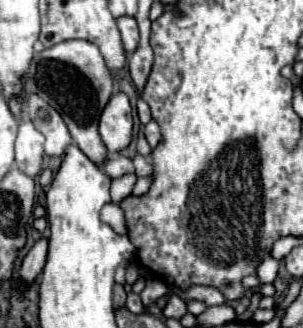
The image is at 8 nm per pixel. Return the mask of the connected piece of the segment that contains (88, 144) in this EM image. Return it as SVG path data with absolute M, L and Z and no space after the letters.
M65 40L53 48L43 50L31 62L31 68L27 72L27 90L39 94L45 102L49 102L65 120L71 138L79 146L79 150L89 160L103 166L105 146L99 138L97 122L101 110L111 98L113 78L99 48L93 42L85 40Z

